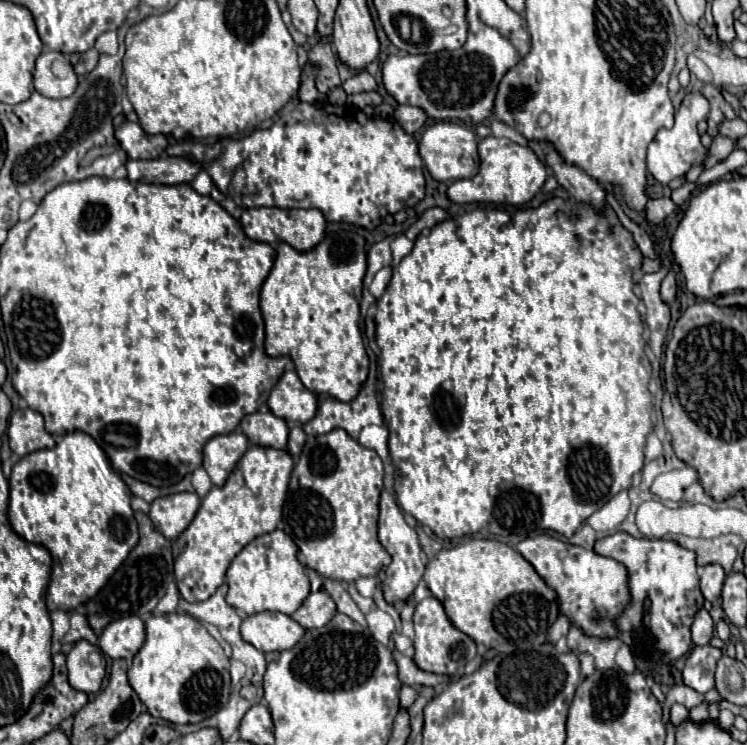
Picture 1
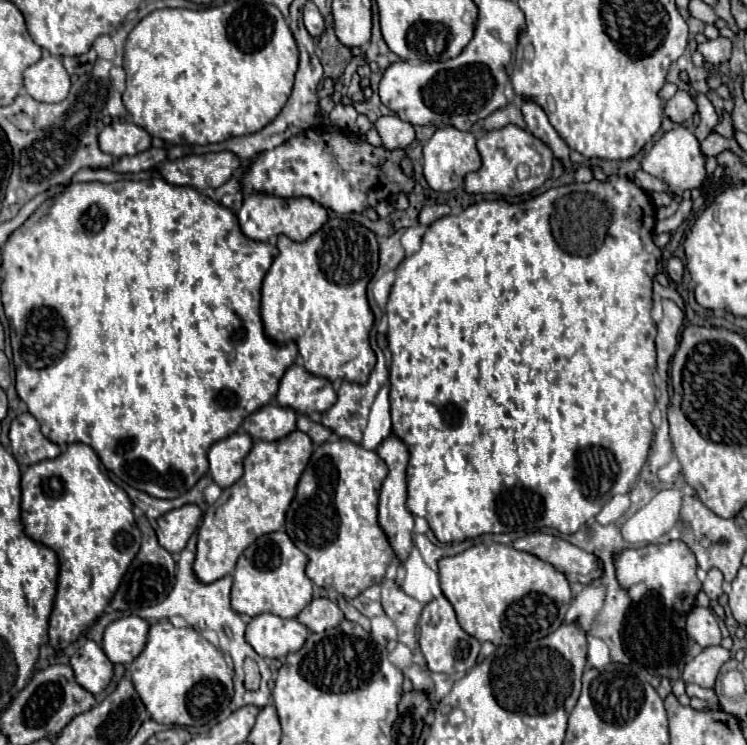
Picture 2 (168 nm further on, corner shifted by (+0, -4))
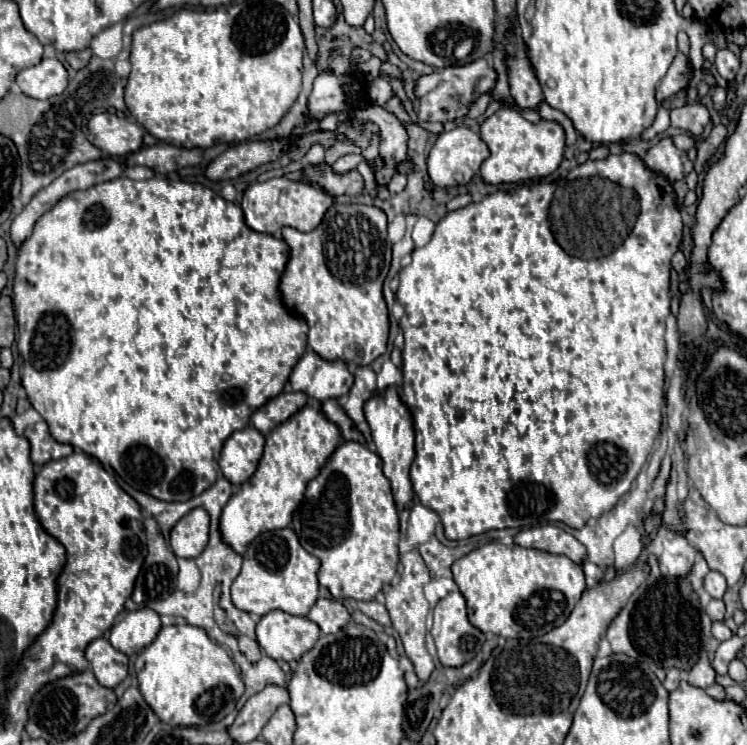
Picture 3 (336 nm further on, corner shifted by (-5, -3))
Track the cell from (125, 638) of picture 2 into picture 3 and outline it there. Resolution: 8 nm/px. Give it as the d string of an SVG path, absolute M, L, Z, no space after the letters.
M153 609L129 611L113 623L109 641L117 651L125 655L137 655L157 637L159 629L161 621Z

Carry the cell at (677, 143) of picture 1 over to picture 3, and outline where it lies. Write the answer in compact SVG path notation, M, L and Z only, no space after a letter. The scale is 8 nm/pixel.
M661 137L653 147L649 147L643 163L651 171L665 175L669 181L681 181L693 171L693 161L687 151L677 149L671 137Z

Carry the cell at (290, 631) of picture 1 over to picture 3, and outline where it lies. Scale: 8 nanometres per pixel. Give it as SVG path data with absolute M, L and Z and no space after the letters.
M271 611L257 623L257 643L275 661L297 661L319 639L321 629L307 617Z

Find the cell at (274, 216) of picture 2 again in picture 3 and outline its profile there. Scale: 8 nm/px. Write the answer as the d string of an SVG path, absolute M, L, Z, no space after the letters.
M277 177L277 179L269 179L269 181L263 181L263 183L255 183L251 185L245 195L243 195L243 201L241 201L241 209L245 213L245 223L253 229L253 231L259 231L259 233L269 233L269 235L277 235L283 227L293 227L297 231L313 231L325 211L333 205L333 199L317 189L317 187L311 187L307 183L301 183L301 181L291 181L291 179L285 179L285 177Z

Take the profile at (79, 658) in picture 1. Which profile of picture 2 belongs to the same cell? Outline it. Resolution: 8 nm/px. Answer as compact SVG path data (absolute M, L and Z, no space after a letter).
M86 640L70 656L70 664L74 668L78 684L92 694L102 692L114 676L114 664L94 640Z

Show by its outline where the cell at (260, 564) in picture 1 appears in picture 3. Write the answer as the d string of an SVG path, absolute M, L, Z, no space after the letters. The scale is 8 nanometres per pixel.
M285 527L277 531L267 531L251 541L243 555L243 569L231 587L233 603L237 609L255 615L265 615L269 611L281 609L289 615L305 617L317 601L319 567L321 561L301 547L293 529Z

